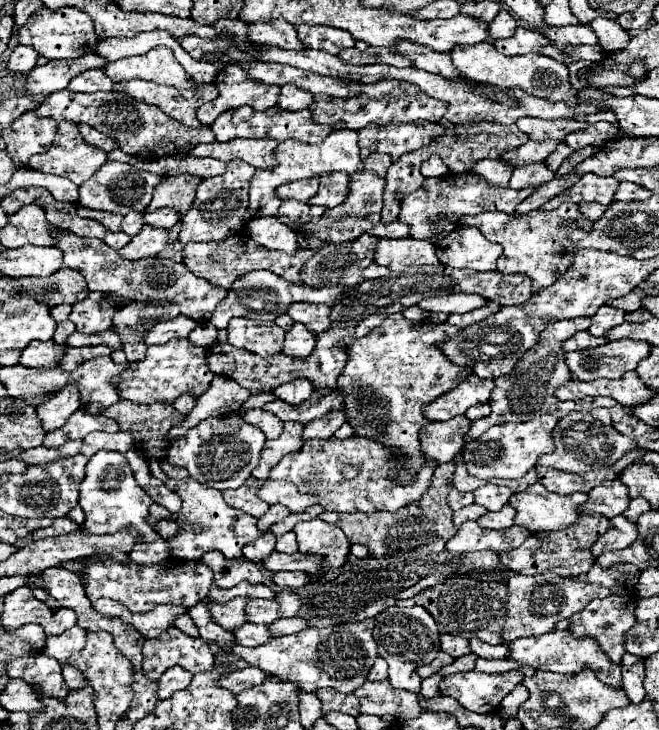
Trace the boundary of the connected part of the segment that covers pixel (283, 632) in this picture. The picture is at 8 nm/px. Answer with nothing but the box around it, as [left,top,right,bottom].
[269,616,307,636]

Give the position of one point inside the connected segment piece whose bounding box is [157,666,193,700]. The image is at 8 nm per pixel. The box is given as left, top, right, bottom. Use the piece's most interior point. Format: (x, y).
(176, 679)

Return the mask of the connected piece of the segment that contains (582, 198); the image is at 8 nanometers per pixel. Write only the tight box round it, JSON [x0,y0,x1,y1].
[541,174,619,210]

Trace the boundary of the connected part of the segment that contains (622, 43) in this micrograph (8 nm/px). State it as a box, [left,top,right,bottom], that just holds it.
[589,18,629,52]

